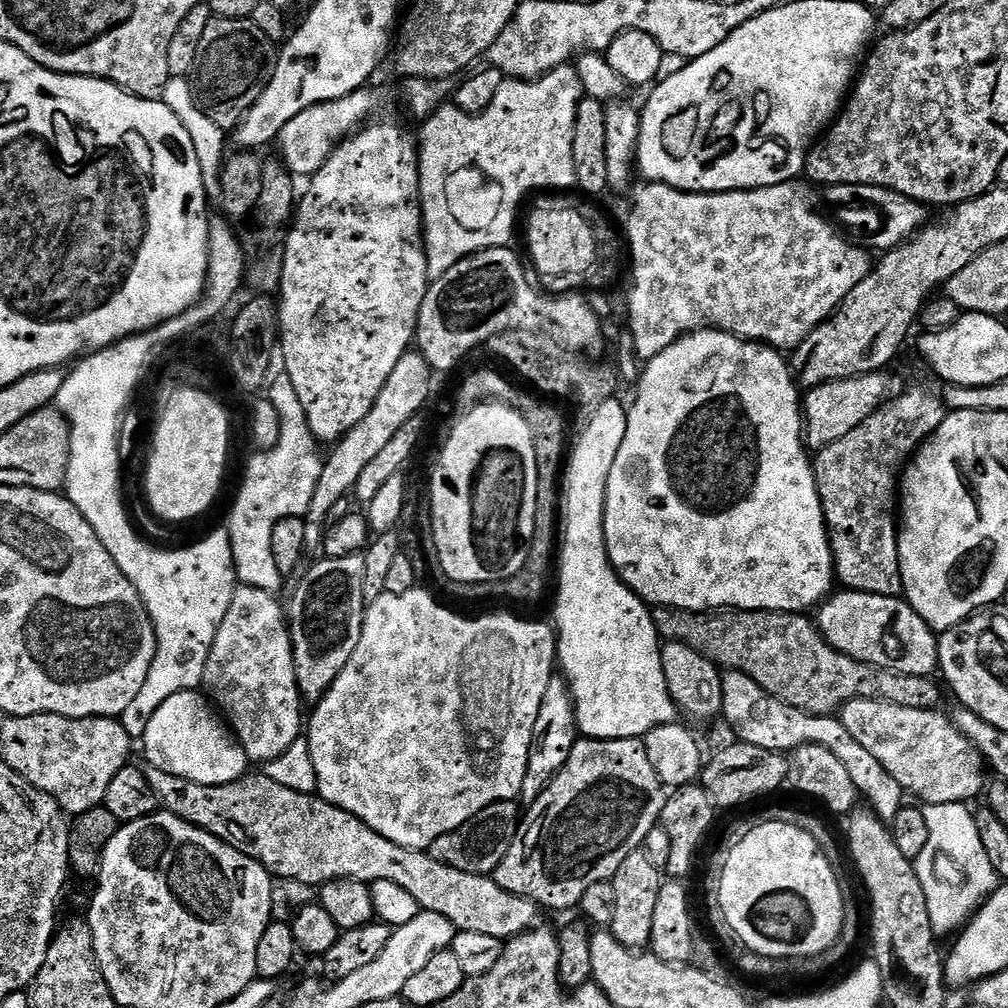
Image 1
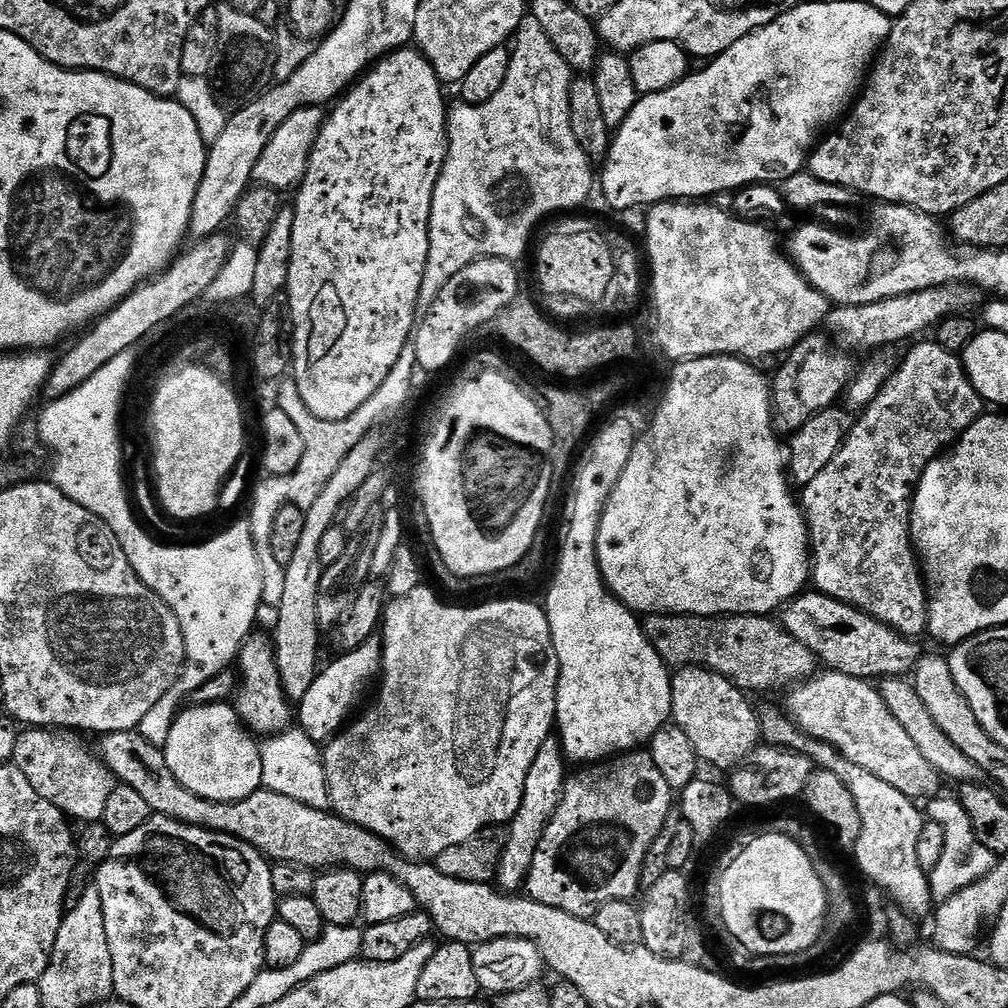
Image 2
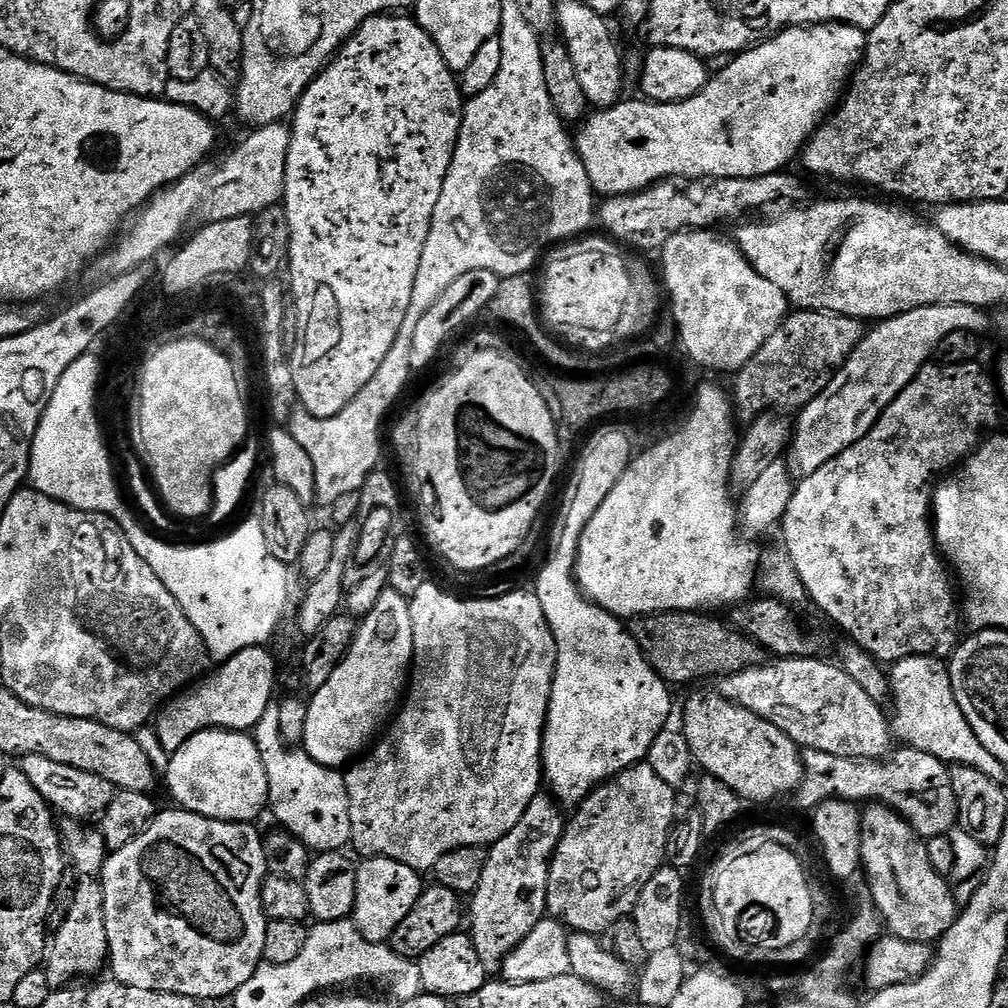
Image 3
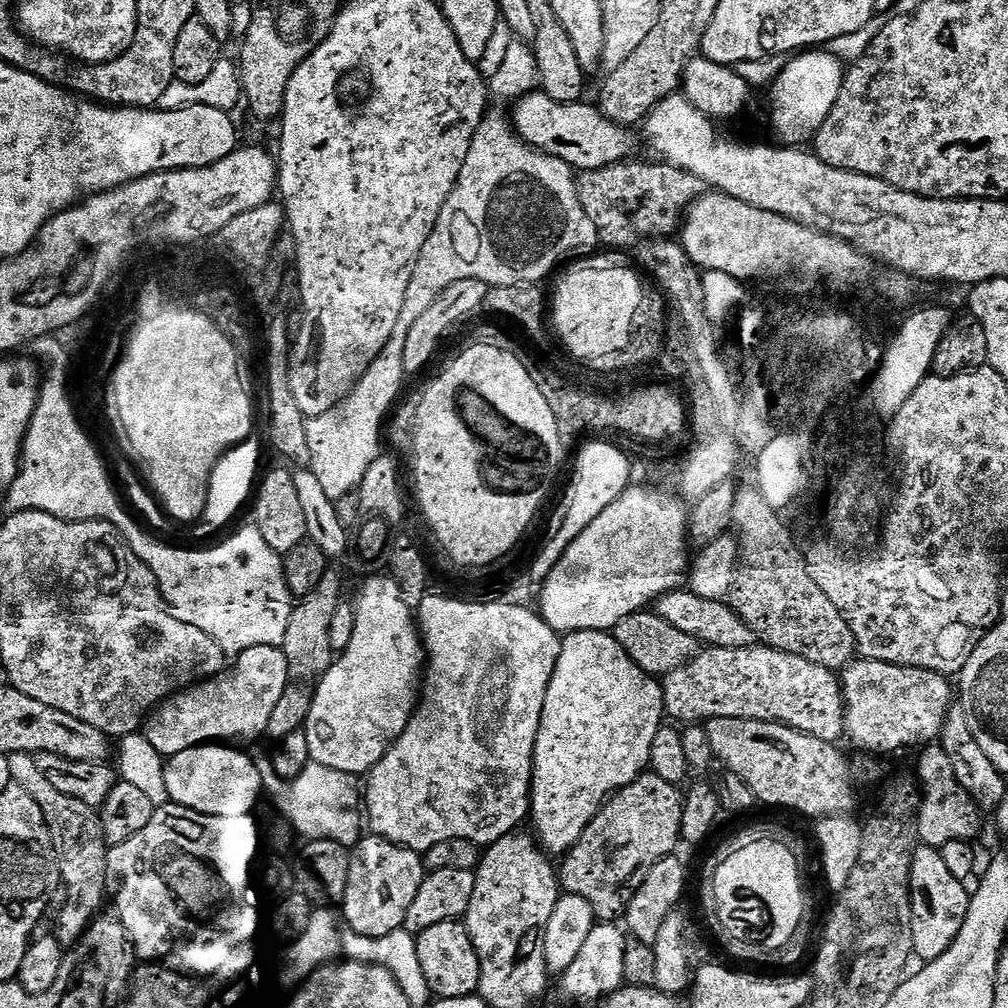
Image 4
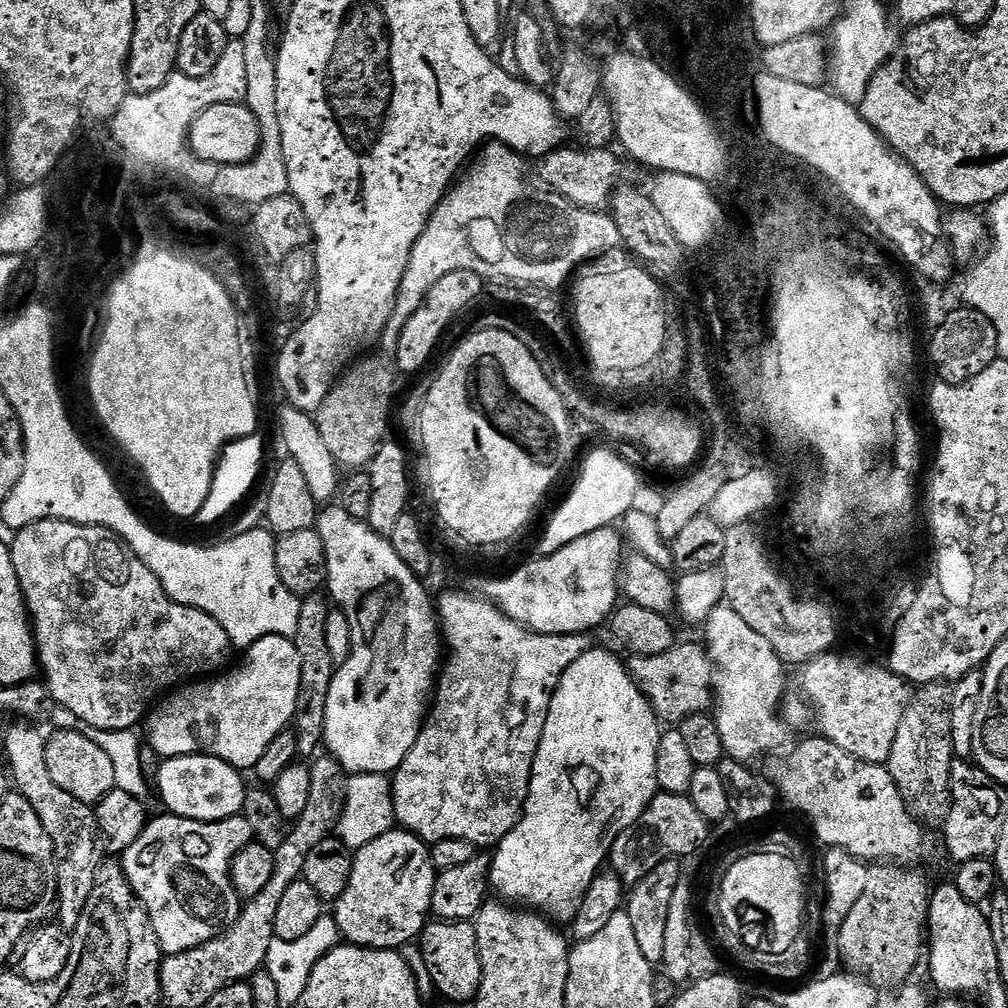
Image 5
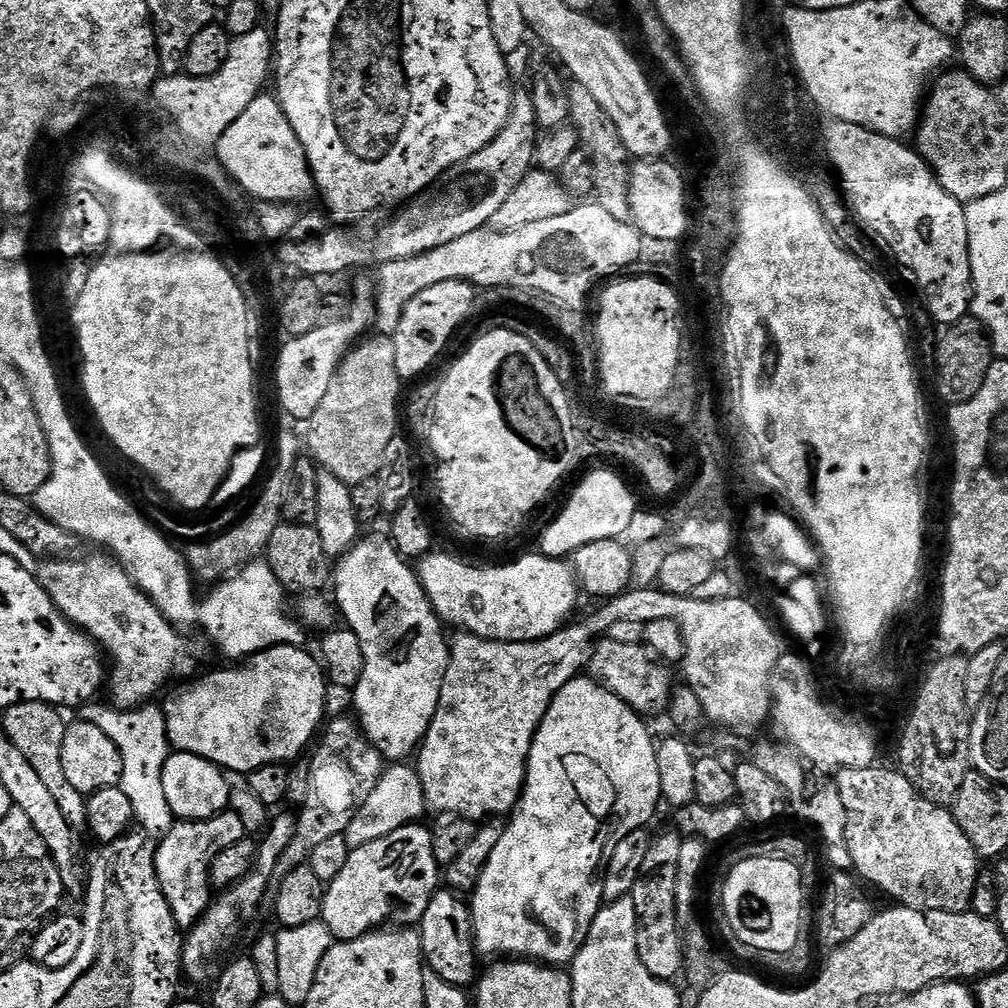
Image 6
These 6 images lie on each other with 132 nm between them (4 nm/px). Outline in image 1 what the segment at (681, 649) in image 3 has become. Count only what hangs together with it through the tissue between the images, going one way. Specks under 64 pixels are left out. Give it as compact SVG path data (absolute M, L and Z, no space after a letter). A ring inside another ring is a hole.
M653 607L651 614L661 641L685 643L721 669L749 675L768 695L811 716L833 715L851 700L885 700L910 706L910 710L941 707L941 685L936 685L932 676L898 674L858 662L830 647L819 628L804 614L739 610L709 614L658 607Z

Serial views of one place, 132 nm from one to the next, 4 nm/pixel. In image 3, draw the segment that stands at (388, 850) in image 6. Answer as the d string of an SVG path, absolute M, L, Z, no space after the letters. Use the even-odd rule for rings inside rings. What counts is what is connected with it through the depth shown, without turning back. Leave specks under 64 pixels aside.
M369 856L361 859L356 873L358 874L358 894L351 919L362 934L362 938L366 938L366 942L388 944L394 930L398 930L402 918L406 918L406 914L414 910L414 902L418 902L422 891L421 873L415 868L385 856Z

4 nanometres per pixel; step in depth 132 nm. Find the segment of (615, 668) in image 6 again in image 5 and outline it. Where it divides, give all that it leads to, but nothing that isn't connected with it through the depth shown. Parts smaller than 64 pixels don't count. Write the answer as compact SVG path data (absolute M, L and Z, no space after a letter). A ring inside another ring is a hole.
M677 642L670 650L653 656L632 656L627 661L628 673L656 711L657 718L668 726L679 725L688 716L707 713L713 707L712 671L703 643Z

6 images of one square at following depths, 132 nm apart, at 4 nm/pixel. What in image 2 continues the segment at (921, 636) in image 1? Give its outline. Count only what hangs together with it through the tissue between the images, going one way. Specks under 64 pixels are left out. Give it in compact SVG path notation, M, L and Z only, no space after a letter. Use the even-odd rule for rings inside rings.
M815 590L805 591L795 600L789 600L783 605L783 612L782 623L786 631L809 648L813 657L824 663L825 669L833 672L869 682L885 676L904 676L915 669L922 655L922 649L913 637L903 636L870 614Z

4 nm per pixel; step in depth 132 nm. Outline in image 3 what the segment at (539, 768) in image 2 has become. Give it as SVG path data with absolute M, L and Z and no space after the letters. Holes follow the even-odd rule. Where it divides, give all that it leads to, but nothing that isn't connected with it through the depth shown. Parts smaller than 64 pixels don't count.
M541 794L526 806L526 814L518 818L518 826L488 848L486 870L482 882L471 893L470 935L478 958L489 974L501 971L501 961L507 959L548 912L548 875L552 856L566 827L561 805L551 795Z

